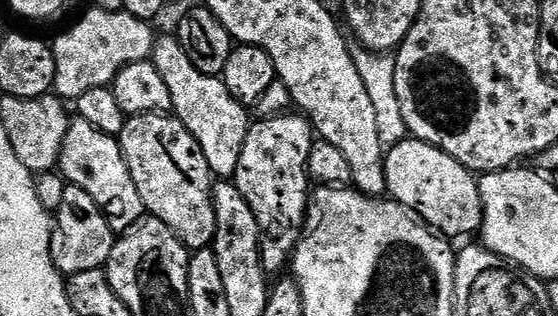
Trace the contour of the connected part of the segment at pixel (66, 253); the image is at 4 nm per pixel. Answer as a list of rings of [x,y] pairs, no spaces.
[[[66,183],[63,190],[63,206],[59,206],[55,214],[51,238],[51,258],[61,275],[68,278],[83,274],[83,270],[105,268],[111,258],[114,243],[114,230],[95,198],[91,198],[87,190],[79,190],[79,186]]]

